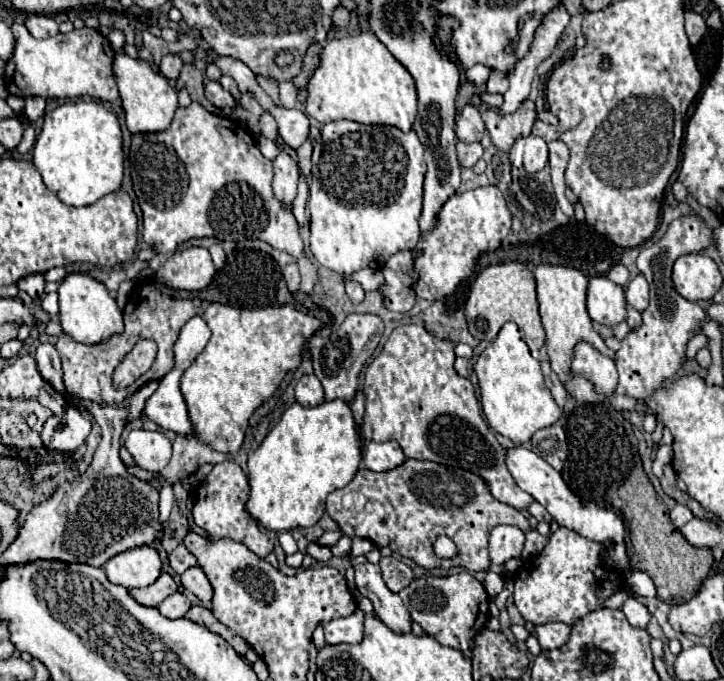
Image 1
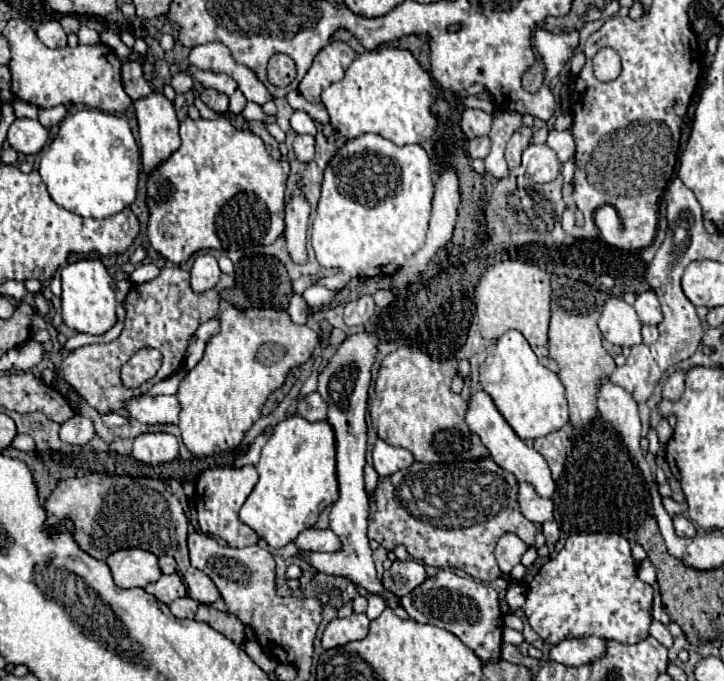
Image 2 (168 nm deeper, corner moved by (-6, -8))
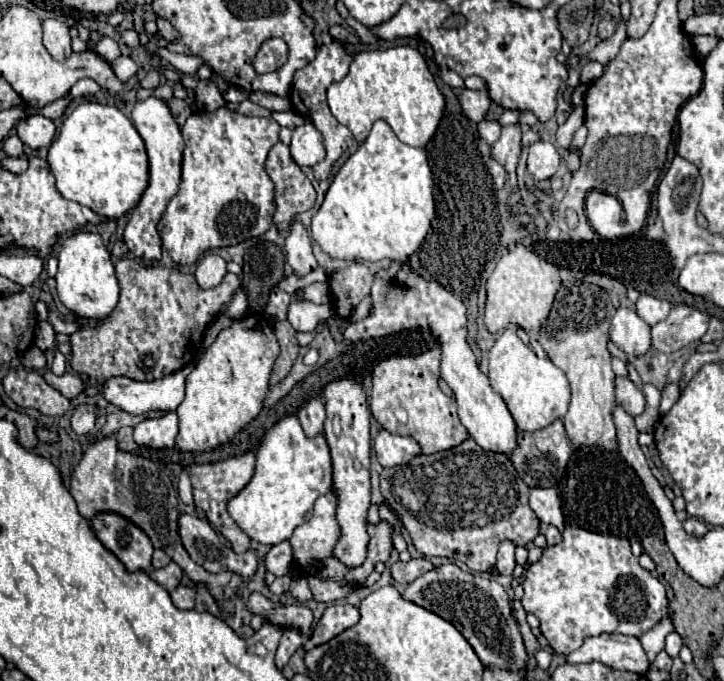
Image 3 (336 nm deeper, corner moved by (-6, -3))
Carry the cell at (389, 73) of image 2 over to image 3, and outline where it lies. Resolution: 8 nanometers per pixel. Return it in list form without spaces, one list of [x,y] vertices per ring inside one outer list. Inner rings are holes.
[[[396,46],[356,54],[346,78],[330,84],[328,106],[334,118],[344,124],[358,142],[366,140],[376,120],[386,120],[400,142],[408,146],[426,146],[442,118],[444,96],[424,56],[410,46]]]

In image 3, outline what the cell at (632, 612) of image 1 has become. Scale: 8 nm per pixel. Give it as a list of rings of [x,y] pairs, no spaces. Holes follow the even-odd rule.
[[[676,632],[668,634],[668,636],[666,636],[666,648],[664,648],[664,650],[674,658],[674,656],[678,656],[680,648],[682,648],[682,638],[680,638],[680,634],[676,634]]]

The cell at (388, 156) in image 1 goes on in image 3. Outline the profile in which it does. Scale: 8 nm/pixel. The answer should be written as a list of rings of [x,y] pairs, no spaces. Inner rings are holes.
[[[378,120],[370,136],[358,146],[358,150],[334,176],[320,210],[312,216],[310,232],[330,258],[342,258],[348,262],[406,262],[410,254],[414,254],[422,246],[426,234],[432,228],[434,214],[434,180],[424,148],[412,148],[400,142],[388,124],[384,120]]]

